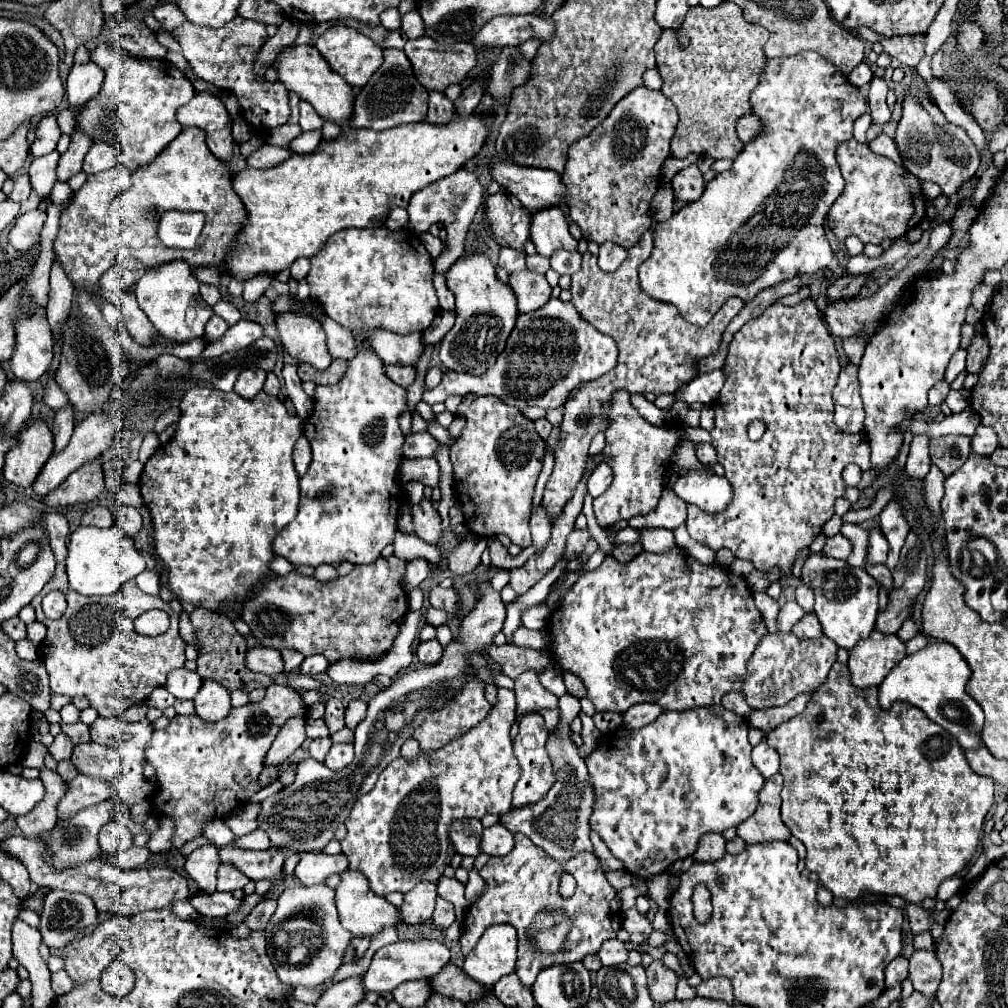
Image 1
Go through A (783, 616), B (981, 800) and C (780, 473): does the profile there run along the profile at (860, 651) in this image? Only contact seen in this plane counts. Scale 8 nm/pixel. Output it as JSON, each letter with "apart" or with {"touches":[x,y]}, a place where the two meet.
{"A":"apart","B":{"touches":[854,684]},"C":"apart"}

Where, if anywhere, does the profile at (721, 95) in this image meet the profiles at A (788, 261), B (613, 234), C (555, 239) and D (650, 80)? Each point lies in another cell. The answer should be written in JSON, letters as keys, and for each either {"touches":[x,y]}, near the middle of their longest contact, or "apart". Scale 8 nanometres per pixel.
{"A":{"touches":[756,85]},"B":{"touches":[678,117]},"C":"apart","D":{"touches":[660,76]}}

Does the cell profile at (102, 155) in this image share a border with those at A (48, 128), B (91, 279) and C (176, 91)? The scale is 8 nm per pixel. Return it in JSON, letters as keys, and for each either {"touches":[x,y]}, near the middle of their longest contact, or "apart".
{"A":"apart","B":{"touches":[104,170]},"C":{"touches":[112,144]}}

